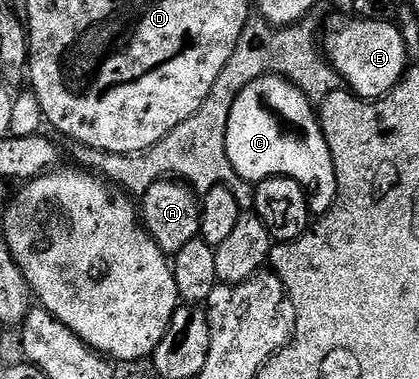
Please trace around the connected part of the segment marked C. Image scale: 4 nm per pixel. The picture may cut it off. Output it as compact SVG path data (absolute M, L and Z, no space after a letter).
M264 76L251 82L235 98L235 106L231 106L231 114L227 118L227 134L225 135L227 158L237 171L238 181L256 182L272 176L286 176L299 182L309 198L309 211L320 218L328 212L329 207L337 201L337 175L331 150L325 141L321 122L314 105L300 90L283 76Z

